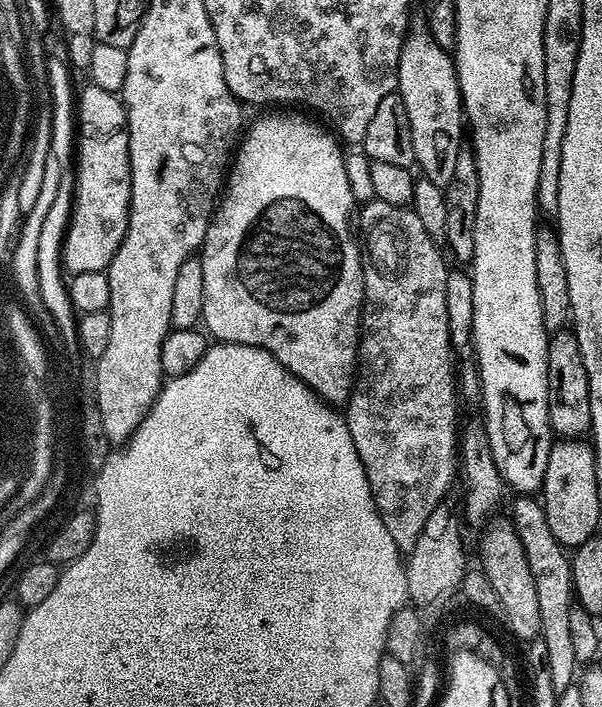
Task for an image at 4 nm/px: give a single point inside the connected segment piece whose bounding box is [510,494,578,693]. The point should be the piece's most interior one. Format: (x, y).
(550, 563)

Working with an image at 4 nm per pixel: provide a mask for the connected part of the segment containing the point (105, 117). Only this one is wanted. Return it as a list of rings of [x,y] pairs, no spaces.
[[[89,83],[88,89],[78,96],[78,156],[80,152],[80,168],[75,169],[74,203],[71,219],[68,221],[67,232],[64,235],[62,261],[63,267],[72,274],[86,274],[86,270],[107,269],[109,262],[118,254],[118,246],[122,246],[122,238],[126,234],[128,225],[128,207],[130,206],[130,146],[128,145],[128,111],[124,109],[124,101],[117,93],[110,90],[102,90],[98,85]]]

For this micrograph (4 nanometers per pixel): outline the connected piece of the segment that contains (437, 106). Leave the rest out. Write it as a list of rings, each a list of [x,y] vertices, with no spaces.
[[[413,27],[404,39],[402,54],[398,58],[396,87],[402,102],[406,102],[406,118],[410,118],[415,167],[424,171],[421,172],[423,179],[445,189],[454,177],[454,166],[466,140],[466,121],[453,53],[438,46],[427,27]]]

